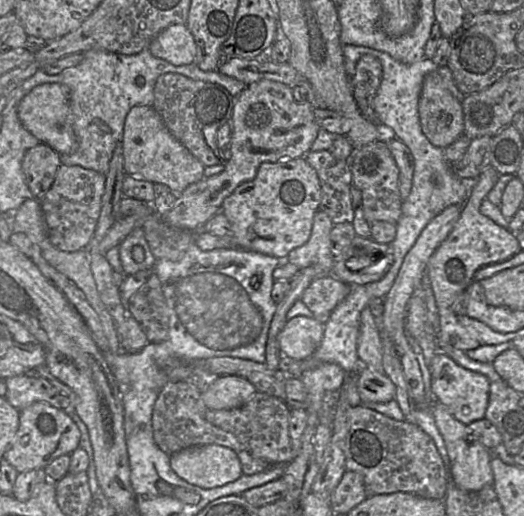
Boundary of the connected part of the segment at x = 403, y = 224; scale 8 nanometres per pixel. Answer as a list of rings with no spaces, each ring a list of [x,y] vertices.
[[[343,45],[344,68],[349,79],[355,73],[357,62],[365,54],[376,57],[382,65],[382,78],[373,101],[377,123],[385,132],[398,138],[409,148],[414,161],[411,191],[402,203],[401,215],[395,225],[395,238],[390,243],[393,263],[383,278],[365,285],[372,300],[382,300],[392,288],[406,254],[424,227],[447,207],[463,206],[470,196],[473,182],[460,179],[453,173],[452,164],[445,159],[444,149],[432,145],[422,132],[420,125],[418,101],[424,77],[428,73],[437,72],[457,99],[461,101],[464,98],[465,95],[457,88],[449,67],[437,66],[431,58],[426,57],[418,62],[406,64],[379,50],[357,45]]]

